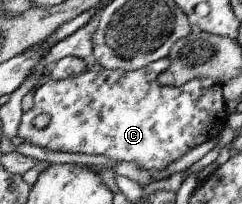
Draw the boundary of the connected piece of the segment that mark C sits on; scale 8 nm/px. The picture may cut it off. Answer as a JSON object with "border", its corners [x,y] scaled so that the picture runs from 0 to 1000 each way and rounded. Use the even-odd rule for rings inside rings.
{"border":[[[661,284],[636,309],[525,353],[512,343],[355,343],[335,363],[260,392],[182,382],[136,446],[136,515],[95,549],[74,662],[103,701],[182,721],[215,740],[438,760],[475,794],[562,794],[587,828],[665,833],[777,750],[798,721],[884,681],[930,623],[934,515],[917,466],[917,412],[868,382],[810,382],[748,422],[682,422],[669,358],[707,328],[707,299]],[[190,554],[207,598],[178,632],[153,632],[132,583]]]}

